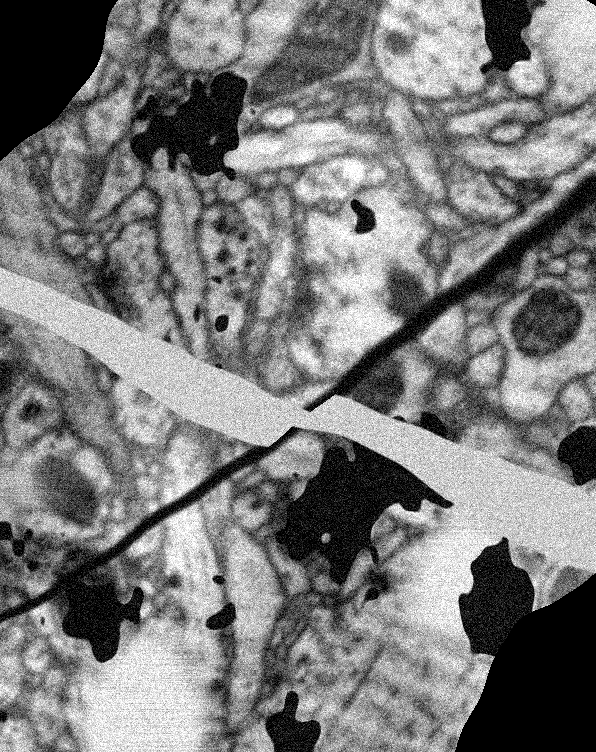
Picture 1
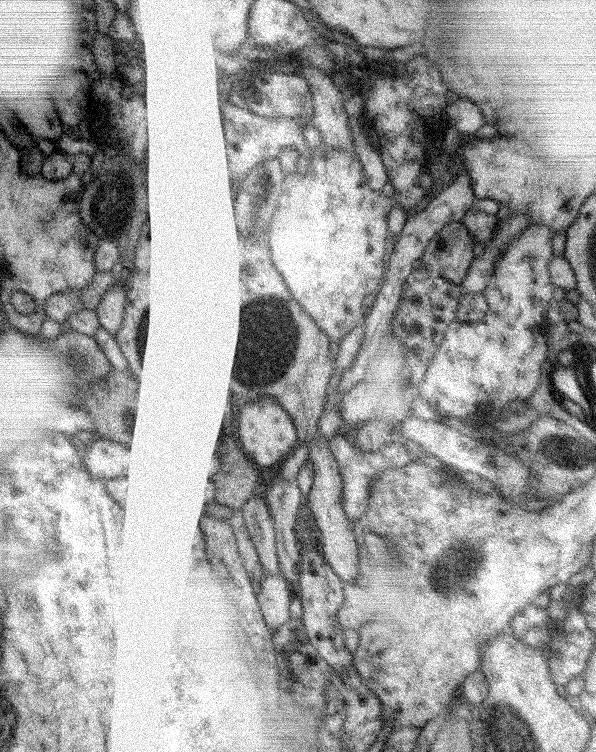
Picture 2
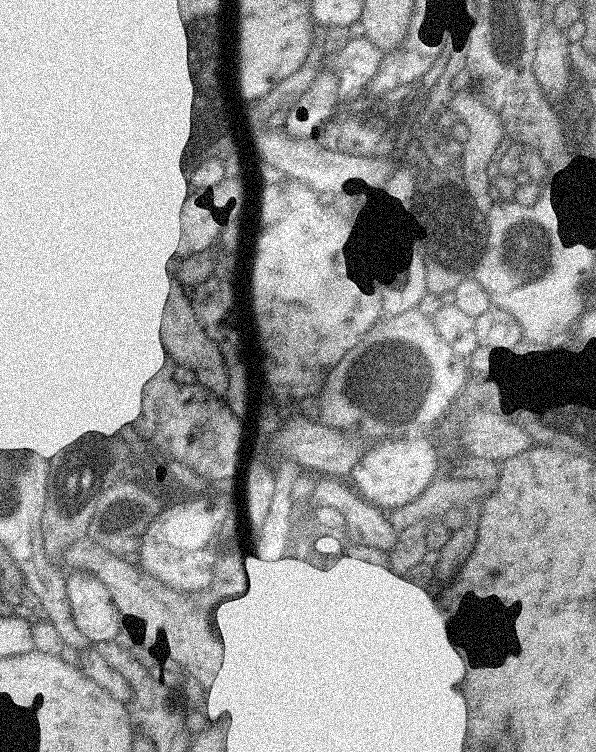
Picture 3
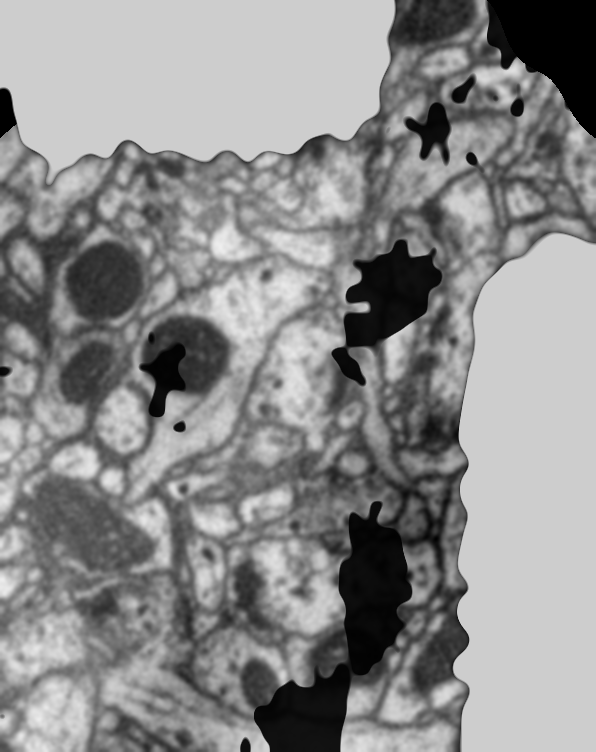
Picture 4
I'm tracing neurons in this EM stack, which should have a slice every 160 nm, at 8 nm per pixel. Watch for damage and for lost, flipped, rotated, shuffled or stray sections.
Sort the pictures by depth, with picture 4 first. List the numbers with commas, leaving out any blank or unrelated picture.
4, 2, 3, 1

